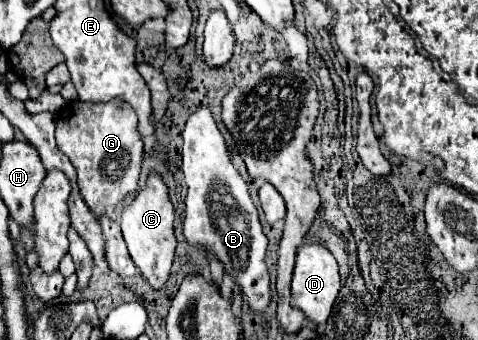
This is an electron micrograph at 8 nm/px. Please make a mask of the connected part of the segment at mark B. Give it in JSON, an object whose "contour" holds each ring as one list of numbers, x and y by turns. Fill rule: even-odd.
{"contour":[[198,108,188,116,182,136,182,172,188,184,184,236,196,248,204,248,222,260,226,272,238,282,242,296,250,308,264,312,270,302,270,280,268,268,264,264,268,240,262,232,258,210,250,200,248,186,236,172,226,150,224,136,220,134,208,108]]}

